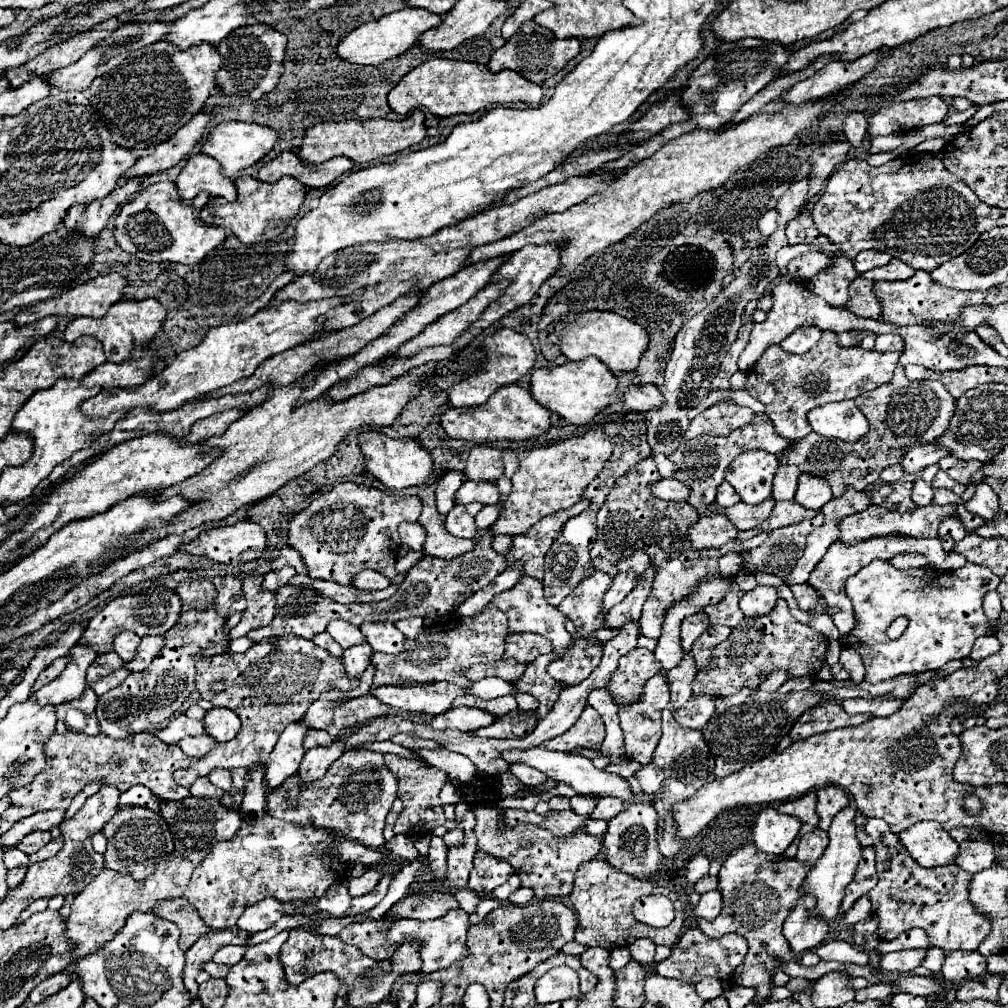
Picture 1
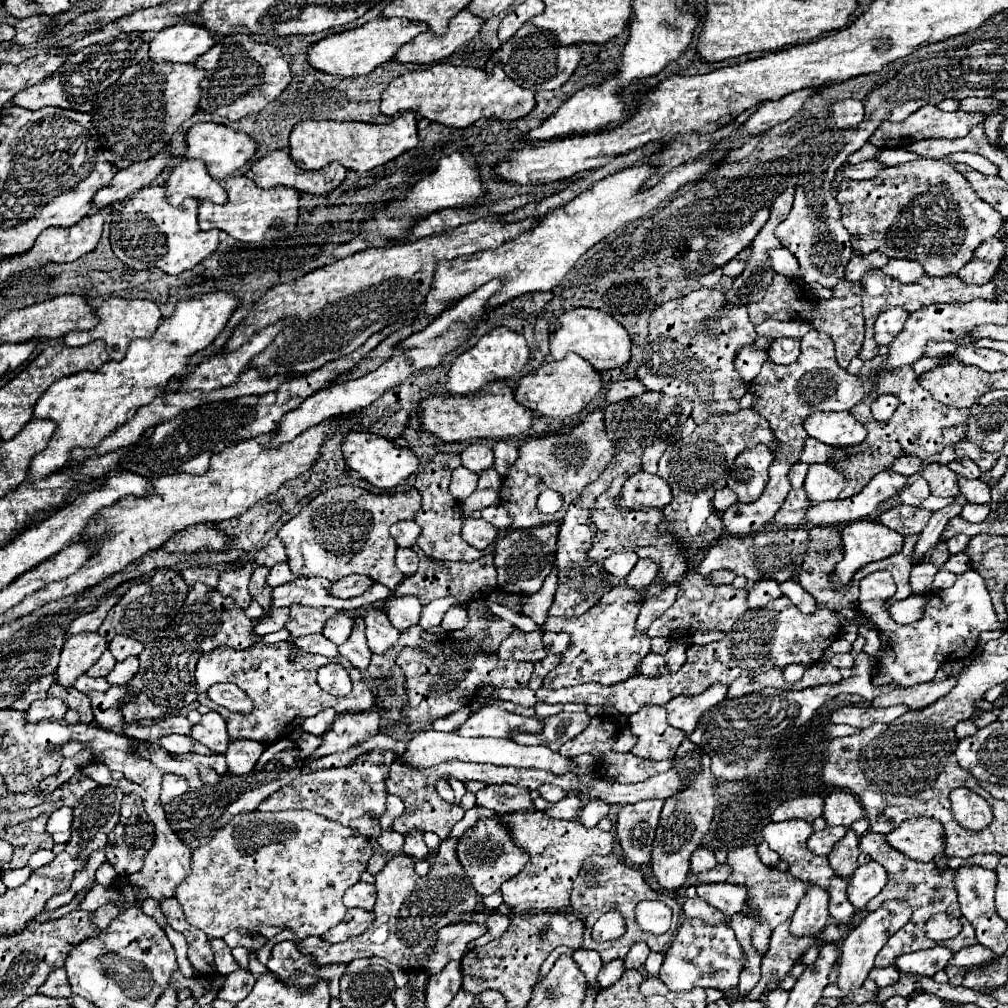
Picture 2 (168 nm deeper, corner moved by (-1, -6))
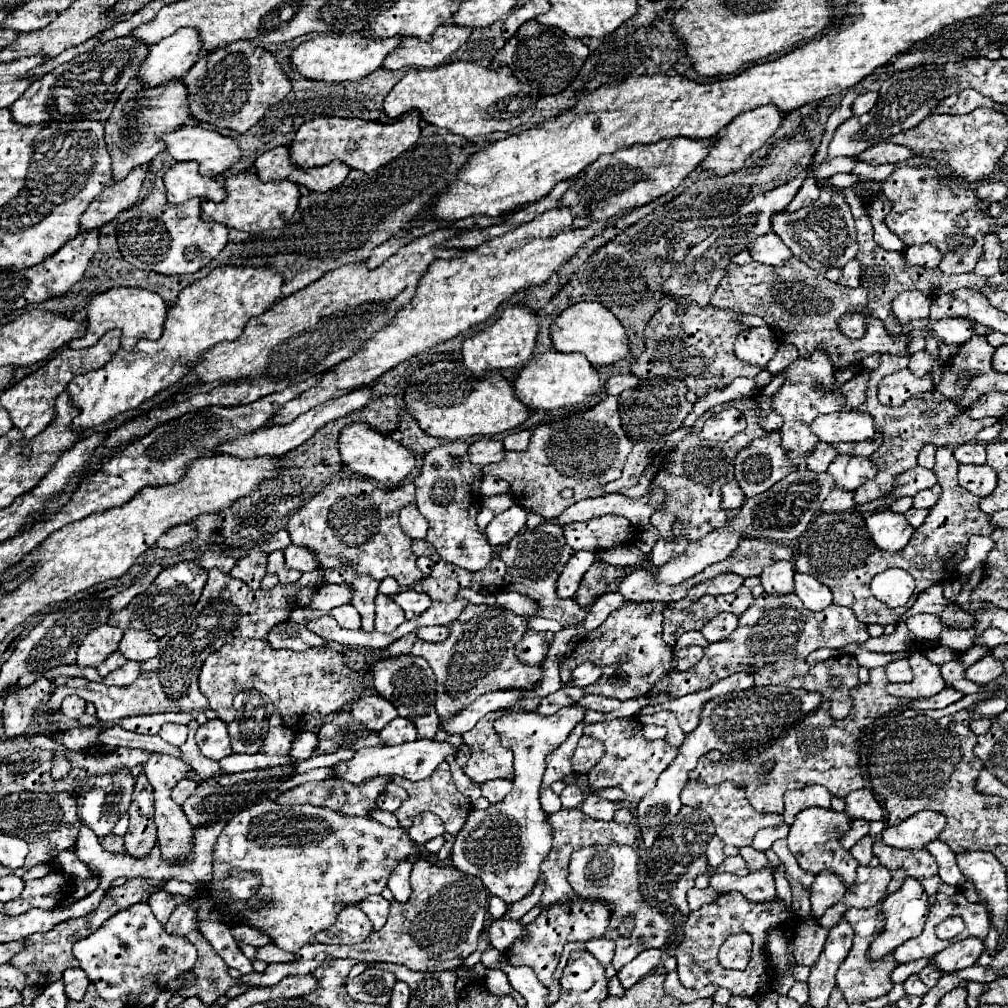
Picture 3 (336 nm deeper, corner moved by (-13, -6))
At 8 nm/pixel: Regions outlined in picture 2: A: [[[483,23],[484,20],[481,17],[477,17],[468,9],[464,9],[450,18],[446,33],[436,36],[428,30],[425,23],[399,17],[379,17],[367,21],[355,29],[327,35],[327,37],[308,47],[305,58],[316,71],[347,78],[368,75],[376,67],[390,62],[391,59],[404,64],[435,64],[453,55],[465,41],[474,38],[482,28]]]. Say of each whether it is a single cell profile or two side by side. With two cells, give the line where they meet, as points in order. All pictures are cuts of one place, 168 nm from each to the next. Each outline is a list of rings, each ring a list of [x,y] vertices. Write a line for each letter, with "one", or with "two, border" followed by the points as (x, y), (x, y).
A: two, border (427, 30), (419, 32), (406, 42), (392, 56), (393, 58)

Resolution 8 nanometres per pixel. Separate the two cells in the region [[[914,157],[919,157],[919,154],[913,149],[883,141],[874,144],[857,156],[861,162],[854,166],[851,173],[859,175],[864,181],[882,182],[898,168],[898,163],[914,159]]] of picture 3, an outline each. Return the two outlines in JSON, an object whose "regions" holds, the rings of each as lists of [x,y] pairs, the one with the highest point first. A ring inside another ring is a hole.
{"regions":[[[[883,141],[863,151],[860,156],[857,156],[857,159],[872,165],[881,165],[884,163],[902,163],[907,159],[914,159],[914,157],[919,157],[919,154],[915,153],[913,149]]],[[[860,162],[854,166],[851,173],[859,175],[864,181],[880,181],[887,179],[894,170],[898,168],[898,163],[884,163],[881,165],[872,165],[865,162]]]]}

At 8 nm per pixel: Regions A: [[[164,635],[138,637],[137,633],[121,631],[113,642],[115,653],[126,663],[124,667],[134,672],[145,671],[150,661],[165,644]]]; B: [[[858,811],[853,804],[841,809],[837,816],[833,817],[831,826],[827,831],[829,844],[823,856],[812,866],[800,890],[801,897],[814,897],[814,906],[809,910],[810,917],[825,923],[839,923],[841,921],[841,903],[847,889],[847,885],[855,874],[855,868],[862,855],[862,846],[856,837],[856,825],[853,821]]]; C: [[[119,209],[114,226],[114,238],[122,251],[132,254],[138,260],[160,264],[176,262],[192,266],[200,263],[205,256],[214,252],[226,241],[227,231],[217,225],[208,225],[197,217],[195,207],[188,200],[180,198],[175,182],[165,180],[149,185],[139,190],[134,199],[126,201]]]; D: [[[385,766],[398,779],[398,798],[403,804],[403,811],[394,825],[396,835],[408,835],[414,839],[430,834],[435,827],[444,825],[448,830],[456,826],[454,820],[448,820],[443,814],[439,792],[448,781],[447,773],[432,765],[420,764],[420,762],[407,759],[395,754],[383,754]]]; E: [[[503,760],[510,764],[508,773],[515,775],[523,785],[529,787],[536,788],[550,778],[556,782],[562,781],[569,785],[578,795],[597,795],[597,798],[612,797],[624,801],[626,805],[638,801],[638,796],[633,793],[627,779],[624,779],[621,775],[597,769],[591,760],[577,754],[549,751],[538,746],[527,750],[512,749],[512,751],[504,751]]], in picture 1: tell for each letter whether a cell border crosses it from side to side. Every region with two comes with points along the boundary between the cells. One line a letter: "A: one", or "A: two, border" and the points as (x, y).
A: two, border (142, 637), (136, 646), (136, 654), (126, 664)
B: one
C: one
D: one
E: two, border (510, 764), (520, 762), (529, 764), (540, 770), (547, 778)

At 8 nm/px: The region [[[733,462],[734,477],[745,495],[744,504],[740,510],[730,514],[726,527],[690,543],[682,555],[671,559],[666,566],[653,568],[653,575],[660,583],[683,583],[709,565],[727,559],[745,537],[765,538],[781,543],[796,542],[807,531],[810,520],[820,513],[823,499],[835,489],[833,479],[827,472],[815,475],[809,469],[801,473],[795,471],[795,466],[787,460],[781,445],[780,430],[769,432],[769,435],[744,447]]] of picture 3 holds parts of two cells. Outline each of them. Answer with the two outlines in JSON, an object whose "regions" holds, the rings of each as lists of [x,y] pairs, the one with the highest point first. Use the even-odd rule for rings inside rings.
{"regions":[[[[780,430],[769,432],[737,453],[734,477],[745,498],[754,498],[769,491],[778,481],[795,471],[781,445]]],[[[806,469],[801,473],[797,471],[789,473],[782,481],[770,487],[769,491],[764,491],[751,499],[745,498],[740,510],[730,514],[726,527],[690,543],[682,555],[671,559],[666,566],[653,568],[653,575],[660,583],[668,585],[683,583],[709,565],[727,559],[737,549],[739,541],[745,537],[765,538],[781,543],[796,542],[797,538],[801,538],[807,531],[810,520],[820,513],[822,501],[832,489],[835,489],[834,482],[827,472],[815,475],[813,471]]]]}

